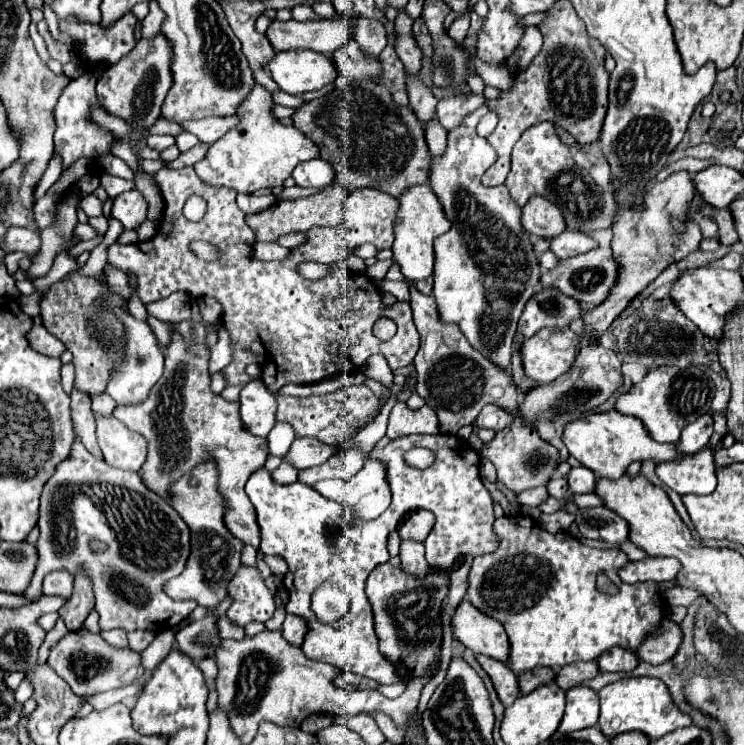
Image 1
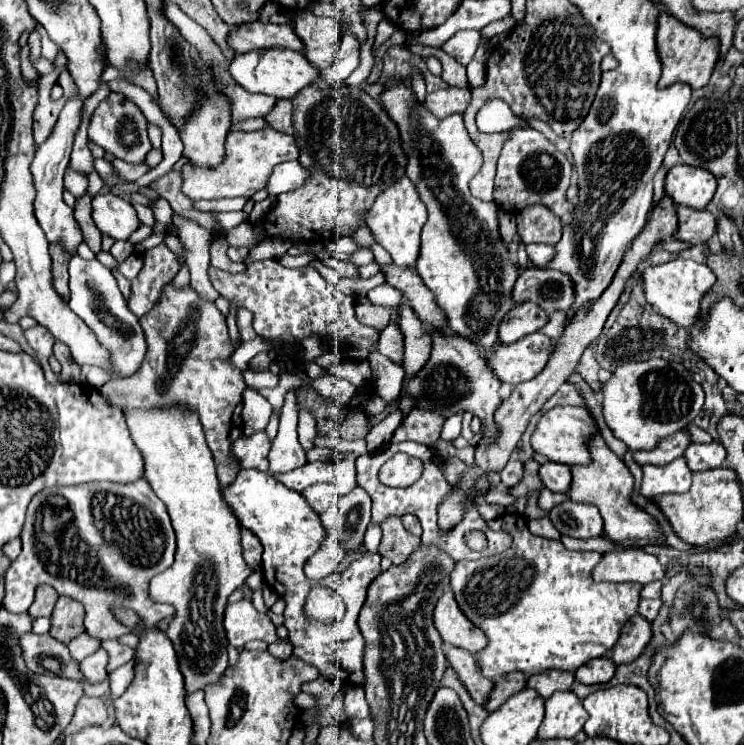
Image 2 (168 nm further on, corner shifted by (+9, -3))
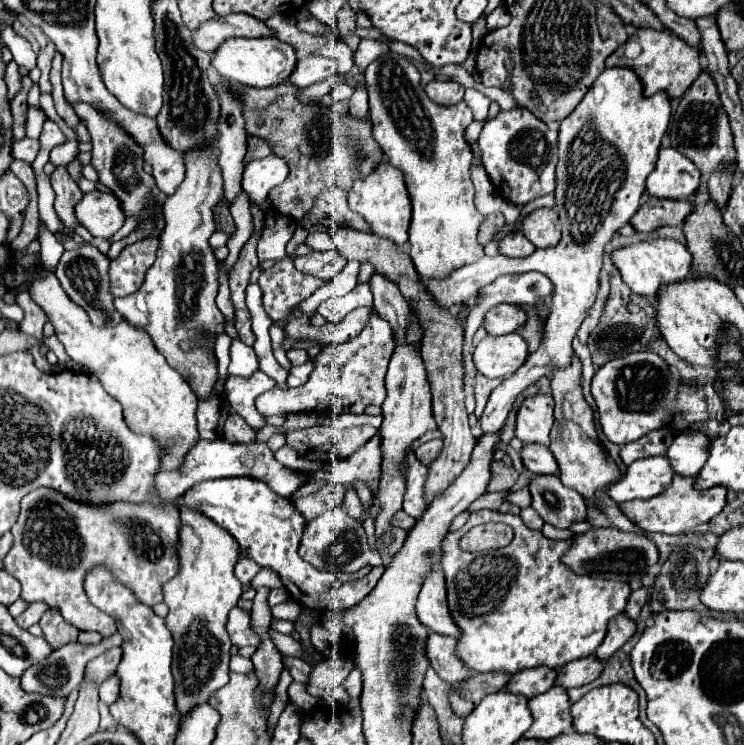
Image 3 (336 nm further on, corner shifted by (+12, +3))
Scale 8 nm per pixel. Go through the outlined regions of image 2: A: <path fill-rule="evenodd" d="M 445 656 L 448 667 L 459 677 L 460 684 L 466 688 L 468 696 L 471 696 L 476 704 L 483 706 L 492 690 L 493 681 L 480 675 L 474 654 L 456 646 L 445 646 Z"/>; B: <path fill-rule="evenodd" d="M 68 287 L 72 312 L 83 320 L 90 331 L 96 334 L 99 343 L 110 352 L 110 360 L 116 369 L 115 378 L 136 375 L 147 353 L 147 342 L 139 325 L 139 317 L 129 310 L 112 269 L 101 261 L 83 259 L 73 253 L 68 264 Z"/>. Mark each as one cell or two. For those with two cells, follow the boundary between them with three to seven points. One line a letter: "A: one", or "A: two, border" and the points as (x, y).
A: one
B: one

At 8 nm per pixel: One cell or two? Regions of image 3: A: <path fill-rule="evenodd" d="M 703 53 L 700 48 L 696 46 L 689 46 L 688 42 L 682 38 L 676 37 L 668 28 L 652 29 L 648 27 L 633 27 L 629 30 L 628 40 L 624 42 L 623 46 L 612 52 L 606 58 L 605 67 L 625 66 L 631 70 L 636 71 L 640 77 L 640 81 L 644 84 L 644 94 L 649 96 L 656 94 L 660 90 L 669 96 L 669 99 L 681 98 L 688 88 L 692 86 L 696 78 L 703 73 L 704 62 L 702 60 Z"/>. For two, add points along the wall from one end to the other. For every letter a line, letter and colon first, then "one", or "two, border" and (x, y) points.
A: one

